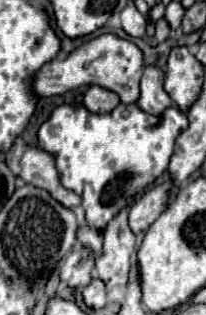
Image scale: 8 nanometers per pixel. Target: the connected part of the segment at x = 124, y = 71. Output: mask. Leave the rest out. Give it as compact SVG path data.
M101 34L67 56L59 56L53 62L45 64L33 80L33 92L39 96L57 96L65 94L83 84L95 84L119 94L123 104L137 102L139 98L139 80L143 72L143 52L131 40L123 40L115 34Z

